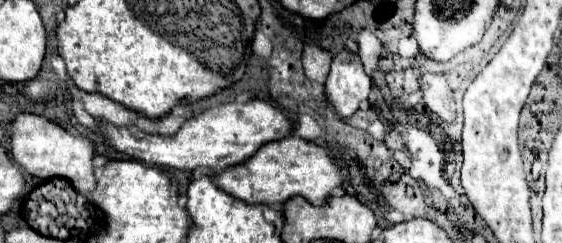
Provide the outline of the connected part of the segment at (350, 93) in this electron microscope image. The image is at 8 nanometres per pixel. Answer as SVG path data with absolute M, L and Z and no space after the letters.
M340 52L334 56L324 94L338 116L352 116L358 110L358 104L368 98L370 88L372 80L366 76L358 54Z

